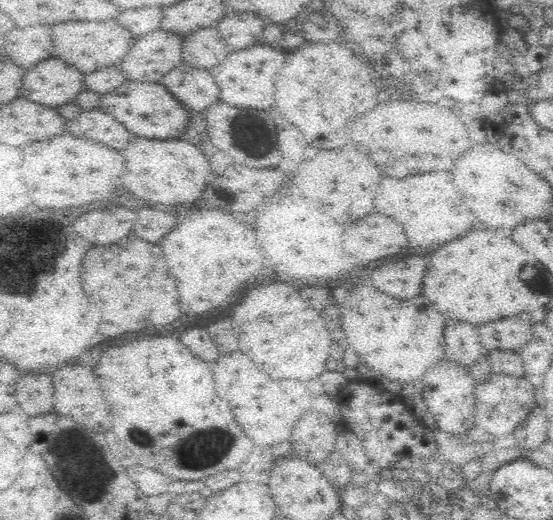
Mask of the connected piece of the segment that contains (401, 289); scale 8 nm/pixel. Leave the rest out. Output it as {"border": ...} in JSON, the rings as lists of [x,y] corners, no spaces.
{"border":[[[409,255],[395,263],[387,263],[377,267],[371,273],[371,281],[377,289],[387,295],[395,295],[401,299],[411,299],[421,293],[423,277],[427,271],[425,257]]]}

